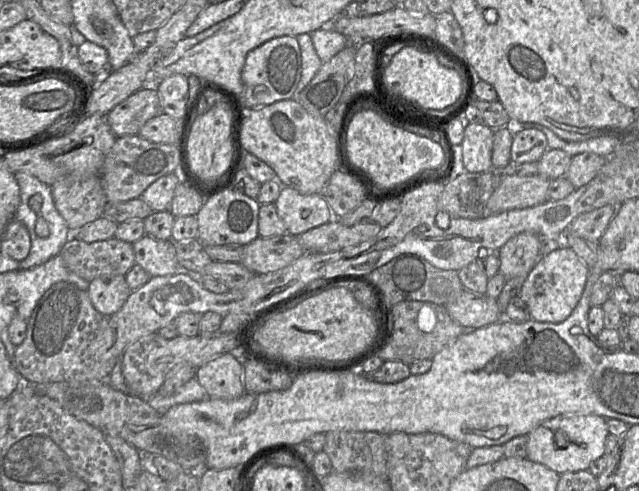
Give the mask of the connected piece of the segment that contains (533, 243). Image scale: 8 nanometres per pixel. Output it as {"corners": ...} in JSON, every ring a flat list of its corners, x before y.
{"corners":[[523,232,509,239,498,251,499,273,506,281,527,276,537,264,540,256,539,238,536,234]]}

